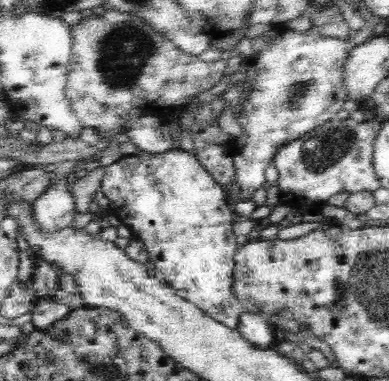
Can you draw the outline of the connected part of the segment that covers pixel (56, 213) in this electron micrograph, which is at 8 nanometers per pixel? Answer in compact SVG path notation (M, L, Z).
M66 177L48 187L41 197L32 202L32 208L36 224L44 232L70 226L76 214L76 202Z

